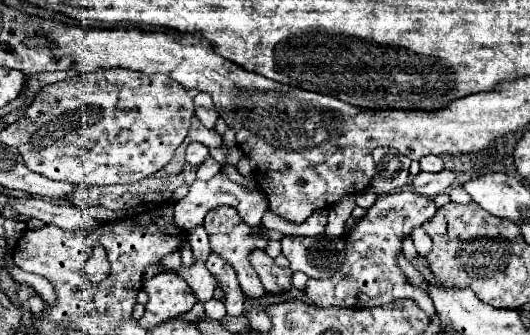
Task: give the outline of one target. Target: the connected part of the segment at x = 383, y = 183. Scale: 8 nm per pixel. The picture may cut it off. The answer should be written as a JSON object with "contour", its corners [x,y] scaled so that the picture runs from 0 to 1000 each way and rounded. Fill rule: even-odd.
{"contour":[[[709,445],[702,457],[709,481],[709,528],[702,534],[702,552],[694,564],[713,582],[751,570],[770,546],[774,475],[743,463],[743,451],[747,445]]]}

